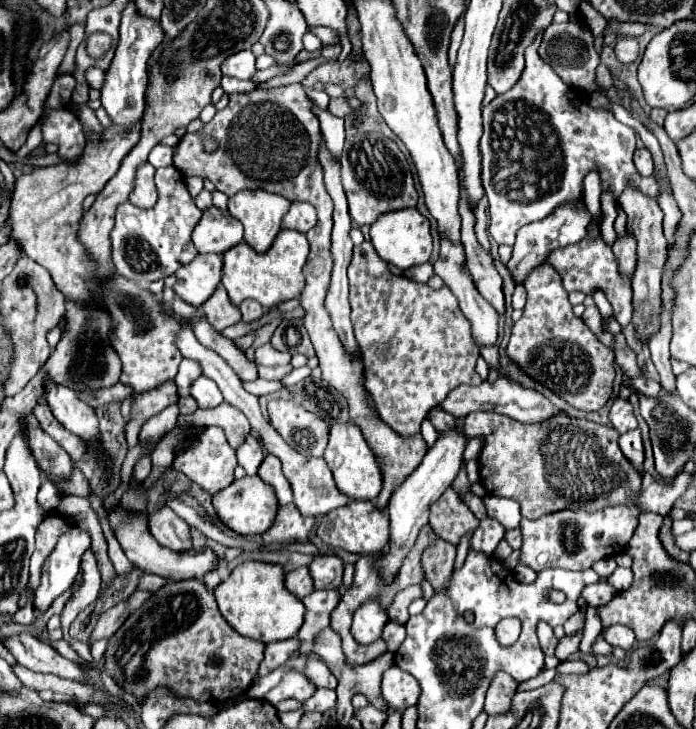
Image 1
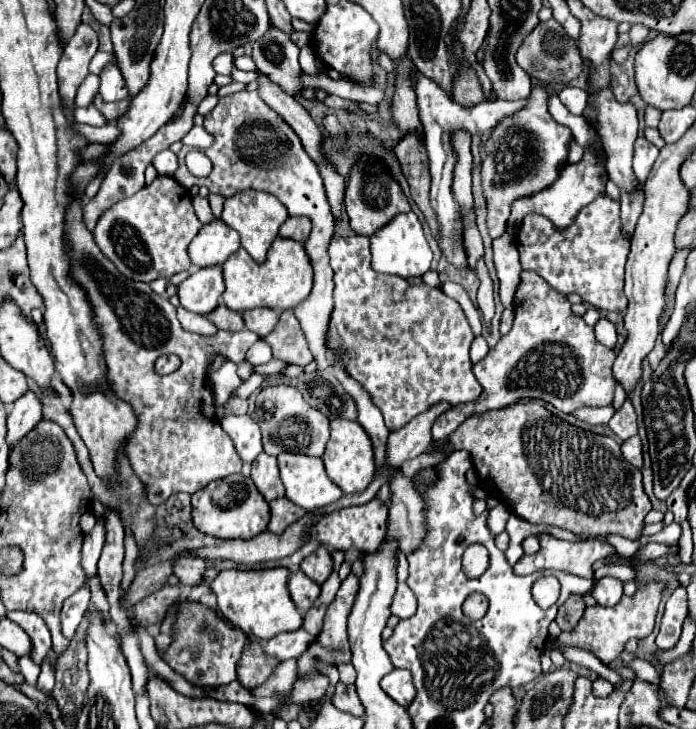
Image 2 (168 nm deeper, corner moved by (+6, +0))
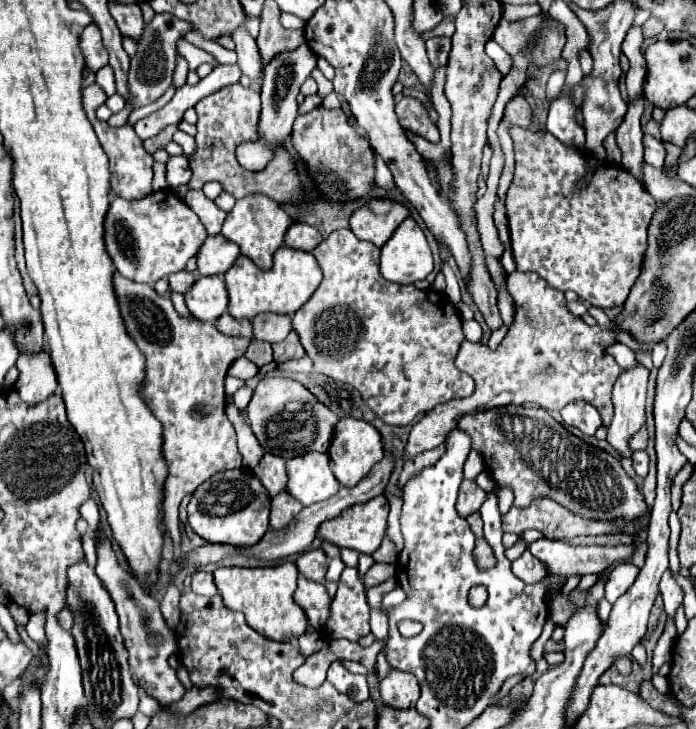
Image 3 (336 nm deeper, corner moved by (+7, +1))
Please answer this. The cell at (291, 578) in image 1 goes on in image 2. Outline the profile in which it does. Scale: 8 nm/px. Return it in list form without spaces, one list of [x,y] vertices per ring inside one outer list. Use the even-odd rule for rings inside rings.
[[[297,571],[289,577],[289,593],[291,593],[291,599],[295,601],[299,613],[305,615],[319,595],[319,585],[311,583],[311,579],[307,579],[307,575]]]

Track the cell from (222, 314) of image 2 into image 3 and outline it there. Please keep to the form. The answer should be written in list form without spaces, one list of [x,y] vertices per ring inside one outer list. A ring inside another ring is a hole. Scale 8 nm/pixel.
[[[222,314],[222,318],[218,318],[216,328],[226,334],[226,336],[244,336],[244,338],[254,338],[254,330],[252,330],[252,322],[238,322],[236,318],[230,318],[230,314]]]

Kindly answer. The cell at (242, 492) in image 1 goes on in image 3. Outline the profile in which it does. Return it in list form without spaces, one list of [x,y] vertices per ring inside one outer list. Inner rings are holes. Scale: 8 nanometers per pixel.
[[[246,468],[216,472],[198,486],[188,504],[188,522],[192,530],[210,544],[254,546],[268,530],[270,496],[262,482]]]

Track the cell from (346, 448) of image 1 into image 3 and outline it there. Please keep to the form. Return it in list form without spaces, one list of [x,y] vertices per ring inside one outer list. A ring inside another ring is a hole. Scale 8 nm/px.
[[[342,418],[336,424],[336,432],[334,432],[334,440],[328,448],[328,456],[330,456],[330,468],[334,472],[334,476],[338,478],[338,482],[342,486],[356,486],[370,470],[376,462],[380,462],[384,458],[384,448],[382,448],[382,436],[380,432],[364,422],[364,420],[356,420],[356,418]]]

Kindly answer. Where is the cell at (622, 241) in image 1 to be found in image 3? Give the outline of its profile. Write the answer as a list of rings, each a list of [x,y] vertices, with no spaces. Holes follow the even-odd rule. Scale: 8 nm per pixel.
[[[644,94],[634,98],[628,104],[628,114],[622,126],[616,130],[616,144],[622,152],[622,166],[642,182],[642,162],[644,162],[644,146],[642,146],[642,126],[640,118],[644,114]]]

